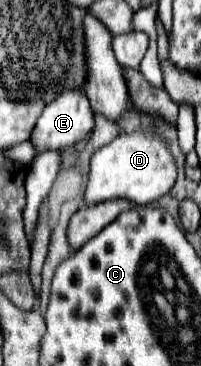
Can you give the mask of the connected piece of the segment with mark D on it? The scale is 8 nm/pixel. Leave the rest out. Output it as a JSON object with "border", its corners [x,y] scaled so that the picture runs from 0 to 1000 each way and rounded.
{"border":[[[736,361],[597,366],[567,388],[478,410],[448,432],[438,503],[418,525],[418,552],[438,563],[527,552],[527,546],[647,546],[657,557],[716,563],[816,536],[876,492],[876,454],[856,421],[806,377]]]}

